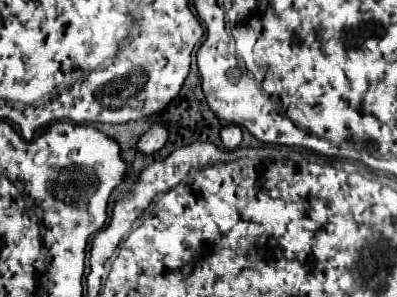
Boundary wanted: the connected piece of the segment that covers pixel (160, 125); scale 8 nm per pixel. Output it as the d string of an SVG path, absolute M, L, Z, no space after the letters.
M156 122L156 124L140 138L138 148L140 148L140 152L144 152L144 154L154 154L154 152L158 152L158 150L166 144L168 136L170 136L168 126L166 126L164 122Z

